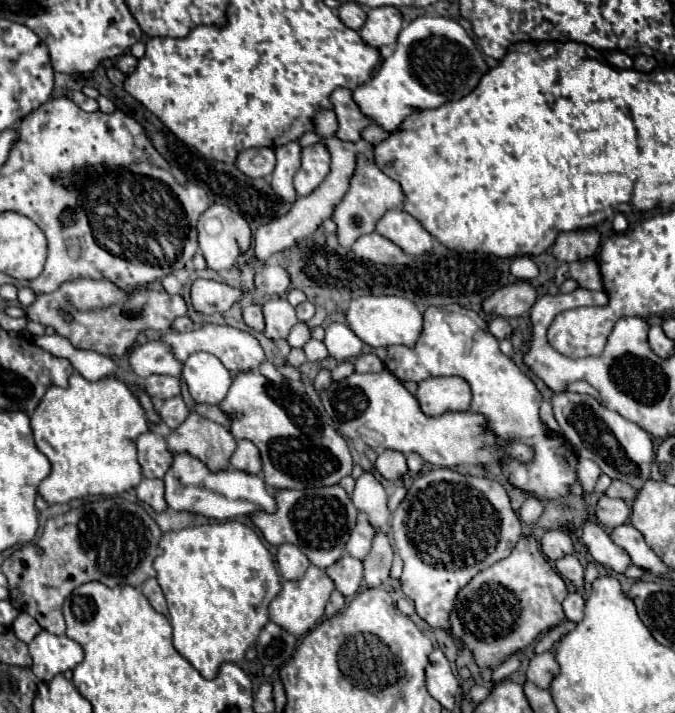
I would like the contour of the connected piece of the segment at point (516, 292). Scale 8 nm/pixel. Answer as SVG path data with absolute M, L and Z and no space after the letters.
M515 282L509 286L503 286L495 290L491 296L483 300L483 310L491 316L503 316L503 318L515 318L535 304L537 292L529 282Z

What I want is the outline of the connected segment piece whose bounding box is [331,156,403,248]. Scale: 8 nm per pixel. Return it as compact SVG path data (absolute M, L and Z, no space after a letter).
M359 156L355 172L351 176L349 190L345 192L343 200L333 208L333 222L337 224L337 240L343 244L343 248L351 248L351 244L363 236L375 230L375 224L379 218L393 208L399 208L403 202L403 192L397 182L393 182L389 176L385 176L367 156Z

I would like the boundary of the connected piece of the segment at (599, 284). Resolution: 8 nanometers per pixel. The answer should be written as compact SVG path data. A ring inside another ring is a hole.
M583 260L583 262L571 262L561 264L555 274L555 284L561 286L567 278L573 278L579 282L579 286L587 290L603 290L603 280L599 276L599 266L595 260Z

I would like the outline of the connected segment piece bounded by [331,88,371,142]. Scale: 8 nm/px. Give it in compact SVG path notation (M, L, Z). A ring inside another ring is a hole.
M335 88L331 94L331 104L333 104L333 110L335 110L337 120L339 120L339 130L335 136L339 140L347 140L347 142L359 140L361 130L365 126L369 126L371 120L359 112L357 104L351 98L351 90Z

